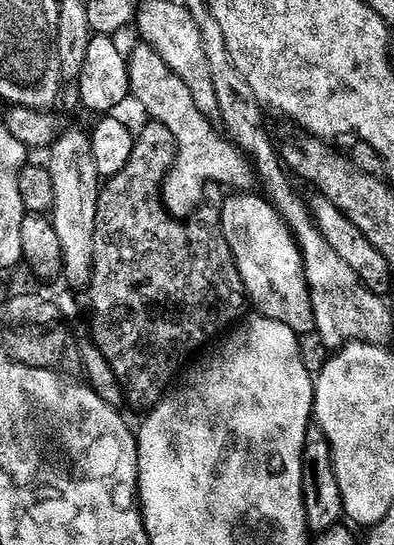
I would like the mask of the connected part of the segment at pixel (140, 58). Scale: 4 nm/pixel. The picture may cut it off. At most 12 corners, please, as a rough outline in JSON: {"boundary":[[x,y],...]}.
{"boundary":[[149,45],[128,54],[130,94],[169,129],[162,190],[190,218],[203,183],[254,186],[255,171]]}

